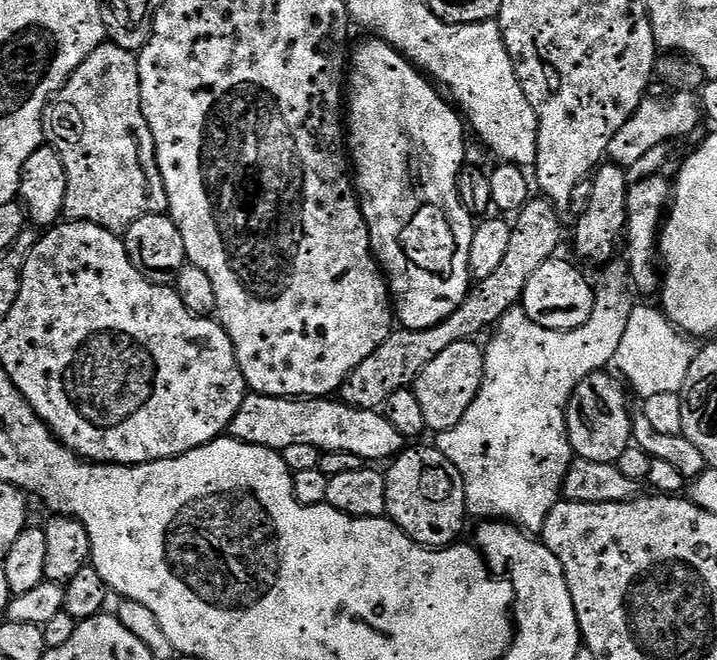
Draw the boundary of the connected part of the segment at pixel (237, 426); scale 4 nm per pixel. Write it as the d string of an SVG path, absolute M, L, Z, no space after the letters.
M245 395L238 414L234 414L231 439L244 444L282 450L286 446L305 444L319 448L321 453L358 454L365 462L391 461L406 447L406 438L379 411L354 408L332 398L281 398L279 396Z

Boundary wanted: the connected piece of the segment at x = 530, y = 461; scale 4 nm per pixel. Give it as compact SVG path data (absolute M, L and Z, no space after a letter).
M613 258L604 265L599 276L600 284L598 280L595 285L596 301L590 318L569 332L546 330L530 322L523 307L511 308L496 325L491 333L492 341L484 348L484 381L474 402L470 402L470 410L462 414L462 422L458 422L458 426L435 437L435 448L450 458L462 478L467 502L465 511L471 517L502 519L530 534L538 534L543 531L550 510L561 499L562 481L574 459L568 441L568 400L578 382L607 369L607 364L615 361L634 307L628 266L623 259Z

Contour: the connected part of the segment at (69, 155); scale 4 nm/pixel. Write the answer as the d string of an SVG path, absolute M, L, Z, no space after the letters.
M111 42L98 45L48 101L44 108L44 139L60 155L62 166L66 166L64 216L69 221L86 222L123 234L138 218L168 212L168 195L156 161L154 138L142 110L137 53L122 50L122 46Z

